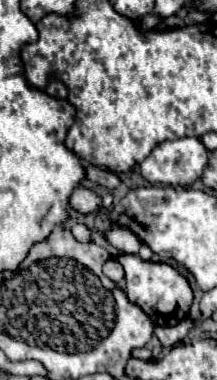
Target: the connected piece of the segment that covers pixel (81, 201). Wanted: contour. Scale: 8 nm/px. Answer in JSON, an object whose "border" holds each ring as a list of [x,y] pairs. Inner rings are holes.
{"border":[[[77,188],[71,196],[71,208],[77,208],[77,210],[83,210],[83,212],[89,212],[89,210],[95,210],[101,206],[101,198],[89,190],[89,188]]]}

